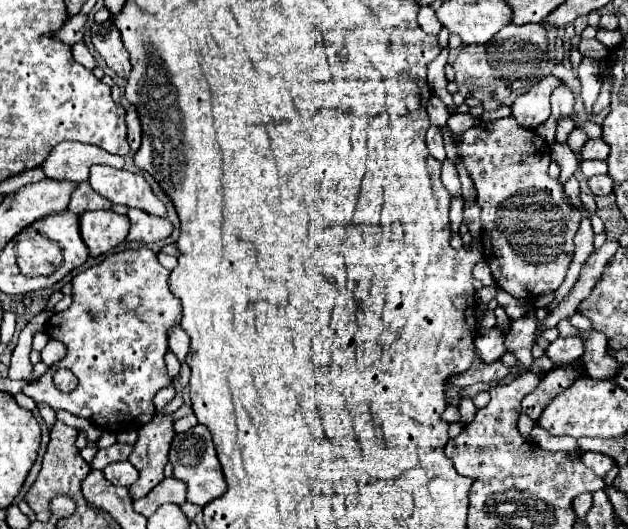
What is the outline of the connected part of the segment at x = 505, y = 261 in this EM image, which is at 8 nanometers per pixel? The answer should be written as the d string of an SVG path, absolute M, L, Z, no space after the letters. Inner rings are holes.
M507 116L495 122L477 122L461 136L459 148L483 210L483 260L491 268L495 284L525 302L555 292L571 264L573 236L583 212L567 202L563 184L549 176L549 146Z

